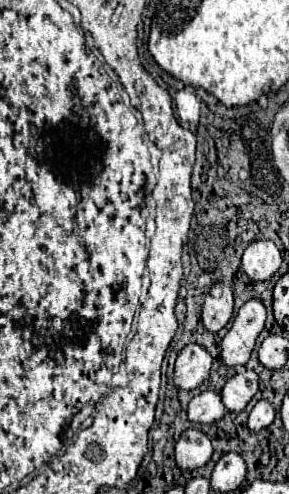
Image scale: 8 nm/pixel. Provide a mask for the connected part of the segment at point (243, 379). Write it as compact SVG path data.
M245 369L245 371L233 375L221 391L223 407L227 411L235 411L235 413L243 411L247 407L247 403L253 399L253 395L257 393L257 389L259 389L259 377L255 371Z

